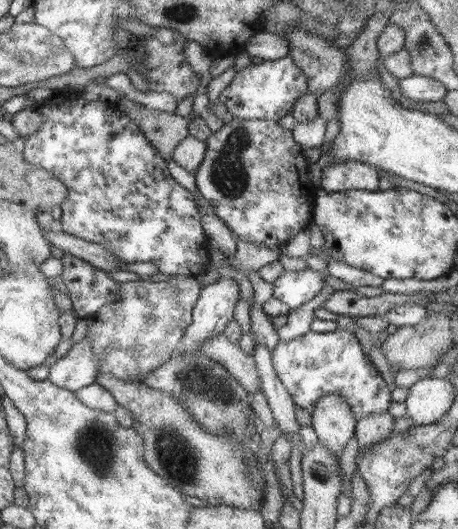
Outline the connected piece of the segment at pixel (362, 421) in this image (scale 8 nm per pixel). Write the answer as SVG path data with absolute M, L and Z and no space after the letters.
M388 411L358 418L355 426L355 436L359 451L370 449L372 445L378 445L378 443L386 440L393 433L394 421Z

